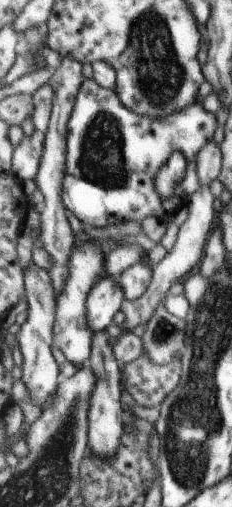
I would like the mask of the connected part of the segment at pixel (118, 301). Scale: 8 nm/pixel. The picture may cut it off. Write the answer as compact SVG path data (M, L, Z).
M104 277L96 284L87 302L89 325L95 334L113 328L112 320L126 301L124 287L114 277Z

